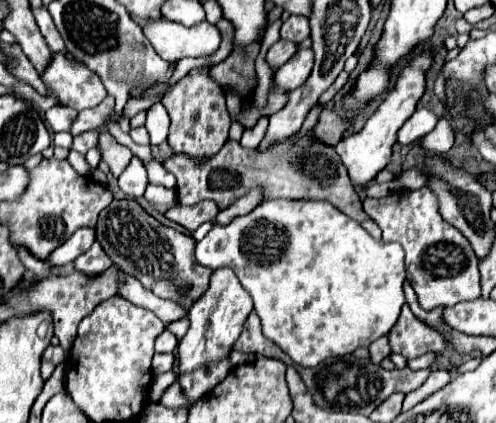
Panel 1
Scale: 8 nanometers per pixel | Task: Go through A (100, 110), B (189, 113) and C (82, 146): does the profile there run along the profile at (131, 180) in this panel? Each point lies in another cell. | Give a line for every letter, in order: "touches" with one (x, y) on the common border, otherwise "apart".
A: apart
B: apart
C: apart

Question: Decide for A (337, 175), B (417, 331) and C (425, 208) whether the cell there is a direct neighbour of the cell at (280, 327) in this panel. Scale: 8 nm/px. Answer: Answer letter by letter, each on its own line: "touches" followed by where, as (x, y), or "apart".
A: touches (317, 199)
B: touches (396, 320)
C: touches (403, 254)

